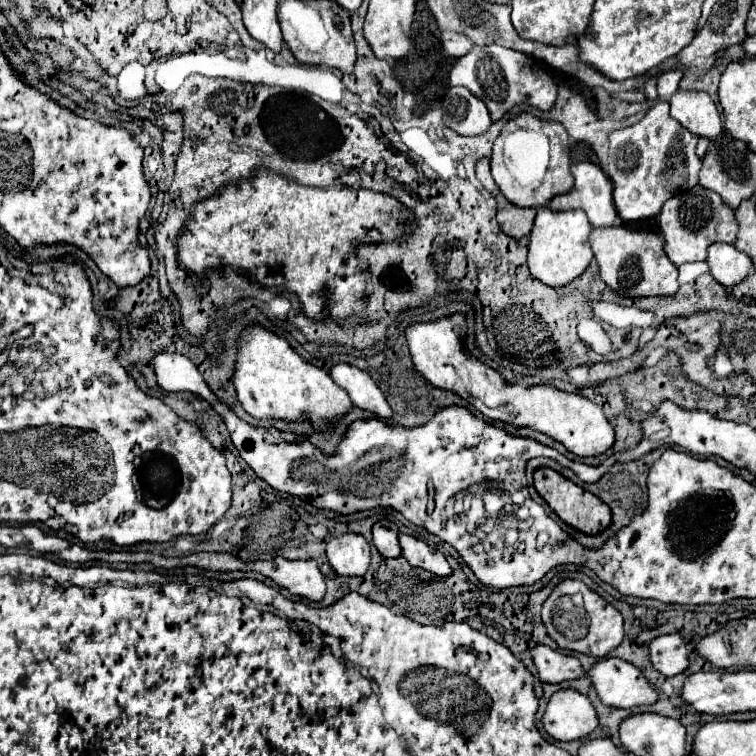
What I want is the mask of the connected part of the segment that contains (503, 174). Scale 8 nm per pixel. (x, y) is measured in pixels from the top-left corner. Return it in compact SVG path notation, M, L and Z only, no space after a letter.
M529 112L509 120L493 144L491 172L499 190L519 208L549 206L551 198L573 186L569 158L569 136L559 122L539 120Z

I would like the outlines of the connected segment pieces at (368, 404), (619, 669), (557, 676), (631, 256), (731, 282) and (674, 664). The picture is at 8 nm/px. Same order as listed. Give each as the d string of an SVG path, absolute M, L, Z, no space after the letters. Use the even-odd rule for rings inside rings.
M337 364L331 368L329 374L341 388L347 390L357 408L369 410L381 418L391 418L391 406L367 372L349 364Z
M607 658L597 662L589 670L589 676L593 678L593 686L599 698L607 706L633 708L649 706L659 700L659 690L649 684L643 672L621 658Z
M535 646L531 650L531 654L533 654L533 662L539 672L541 682L561 684L565 680L575 680L575 678L587 676L587 670L573 656L555 652L547 646Z
M627 226L593 228L589 236L595 260L599 262L601 280L619 296L645 298L645 296L671 296L677 292L677 268L663 250L661 234L633 230Z
M711 244L707 264L713 278L723 286L735 286L753 272L751 258L733 244Z
M681 634L659 636L649 646L653 666L665 676L677 676L689 668L687 640Z

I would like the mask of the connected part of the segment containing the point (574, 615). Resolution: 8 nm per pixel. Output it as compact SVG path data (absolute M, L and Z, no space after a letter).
M563 580L551 592L543 604L543 624L549 636L565 650L589 654L595 658L605 658L609 652L619 648L625 638L623 616L599 594L591 592L581 580Z

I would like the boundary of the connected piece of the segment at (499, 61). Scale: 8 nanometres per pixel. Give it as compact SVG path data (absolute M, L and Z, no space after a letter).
M475 46L471 54L465 54L457 60L451 70L451 86L463 86L473 96L485 102L491 112L491 120L501 120L515 104L529 104L543 112L551 110L557 98L557 78L553 78L539 62L523 52L509 50L503 46Z

